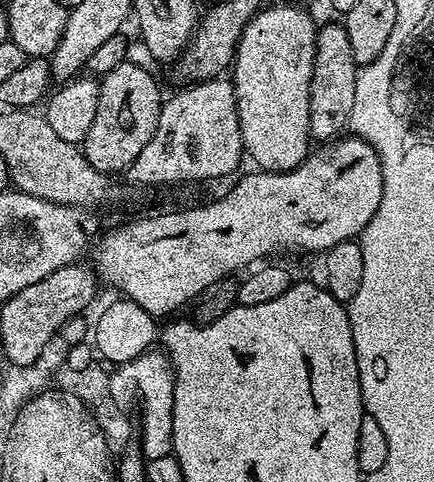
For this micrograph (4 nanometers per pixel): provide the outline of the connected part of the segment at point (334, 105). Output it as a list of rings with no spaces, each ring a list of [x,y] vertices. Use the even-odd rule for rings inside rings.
[[[340,22],[322,26],[314,47],[309,94],[309,133],[314,140],[332,141],[348,128],[351,108],[355,105],[355,81],[359,65],[347,38],[347,29]]]

